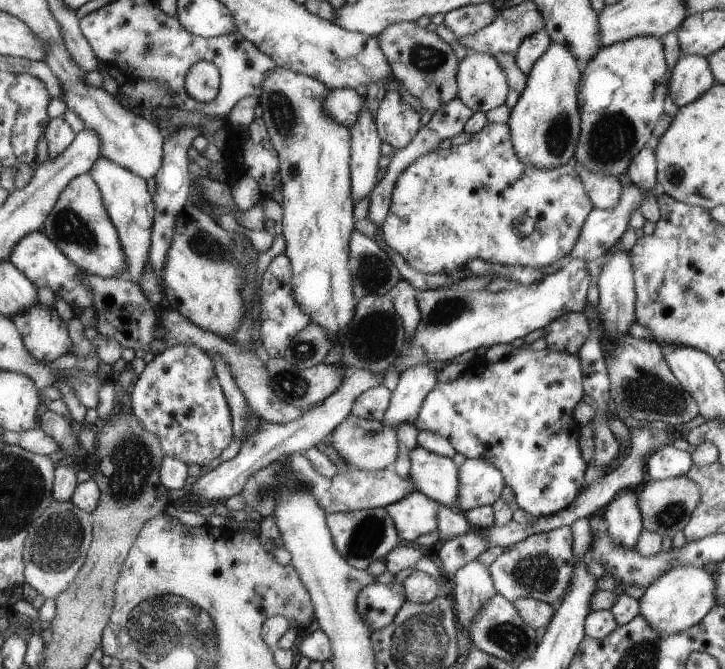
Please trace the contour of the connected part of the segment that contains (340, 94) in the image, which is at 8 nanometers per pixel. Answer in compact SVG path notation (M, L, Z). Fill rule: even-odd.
M332 89L325 99L325 111L336 123L351 128L360 118L365 100L362 92L356 89Z

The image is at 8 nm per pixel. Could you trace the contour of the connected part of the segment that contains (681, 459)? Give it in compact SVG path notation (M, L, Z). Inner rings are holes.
M664 446L646 458L645 467L652 479L677 478L687 475L693 466L692 456L675 446Z

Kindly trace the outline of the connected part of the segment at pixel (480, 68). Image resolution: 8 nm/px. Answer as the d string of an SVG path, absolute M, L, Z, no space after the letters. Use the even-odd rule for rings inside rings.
M471 52L460 62L456 79L460 88L457 98L474 113L487 113L506 103L507 75L494 55Z

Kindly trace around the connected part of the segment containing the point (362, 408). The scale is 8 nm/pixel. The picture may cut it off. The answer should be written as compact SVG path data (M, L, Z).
M384 385L370 388L356 398L351 414L368 421L381 422L389 408L391 397L392 392Z

